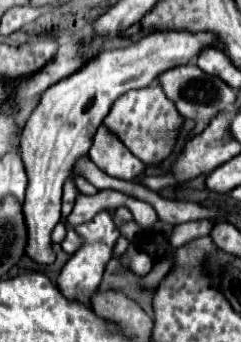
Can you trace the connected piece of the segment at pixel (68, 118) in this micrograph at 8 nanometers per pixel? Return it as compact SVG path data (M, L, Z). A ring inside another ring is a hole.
M155 32L145 38L117 50L105 50L91 58L71 76L47 88L41 102L31 112L21 134L21 158L25 158L27 170L27 194L25 194L25 220L29 226L29 250L27 254L39 264L51 264L55 254L51 250L51 232L61 220L61 188L69 178L75 160L87 154L91 140L109 114L113 102L129 90L147 88L161 72L171 66L189 64L197 58L201 48L217 46L217 40L209 32Z

